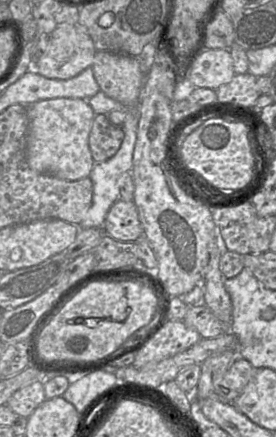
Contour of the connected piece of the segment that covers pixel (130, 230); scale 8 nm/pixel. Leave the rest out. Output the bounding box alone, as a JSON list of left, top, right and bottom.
[103,199,143,242]

